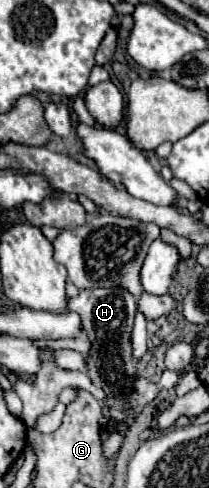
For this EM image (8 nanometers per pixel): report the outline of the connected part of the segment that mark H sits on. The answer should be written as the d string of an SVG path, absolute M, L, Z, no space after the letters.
M109 287L109 289L85 289L77 297L69 299L69 311L75 311L83 319L85 335L89 335L93 349L89 355L89 375L91 379L107 391L105 415L111 419L127 419L129 423L139 415L145 403L153 401L159 393L157 383L149 383L145 377L135 375L137 367L133 365L131 355L131 331L133 331L133 317L135 317L135 297L123 287Z

